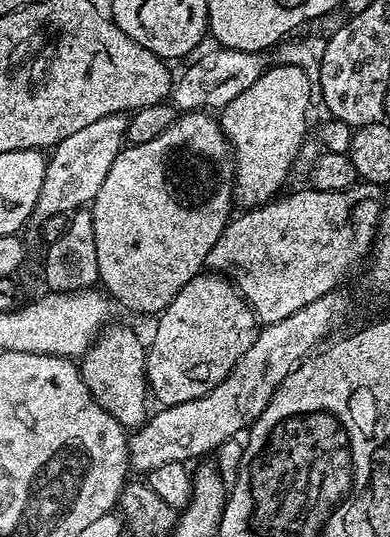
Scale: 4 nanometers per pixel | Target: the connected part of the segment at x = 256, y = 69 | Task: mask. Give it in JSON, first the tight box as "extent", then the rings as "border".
{"extent":[171,48,270,111],"border":[[[218,48],[211,55],[203,55],[194,60],[194,65],[185,69],[182,77],[178,76],[173,82],[171,105],[177,111],[220,111],[225,108],[231,99],[243,95],[255,79],[264,75],[270,68],[265,53],[252,53],[251,51],[239,51],[238,49]]]}

